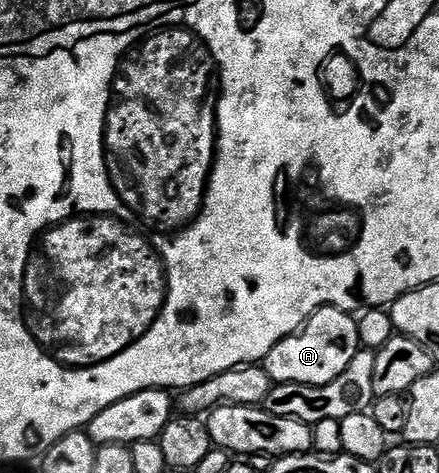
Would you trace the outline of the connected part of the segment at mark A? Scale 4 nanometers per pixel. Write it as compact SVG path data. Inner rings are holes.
M321 307L299 331L278 341L278 345L274 345L262 361L262 366L273 383L326 385L326 381L334 381L334 377L338 377L342 369L354 361L359 350L361 345L356 319L337 307Z

